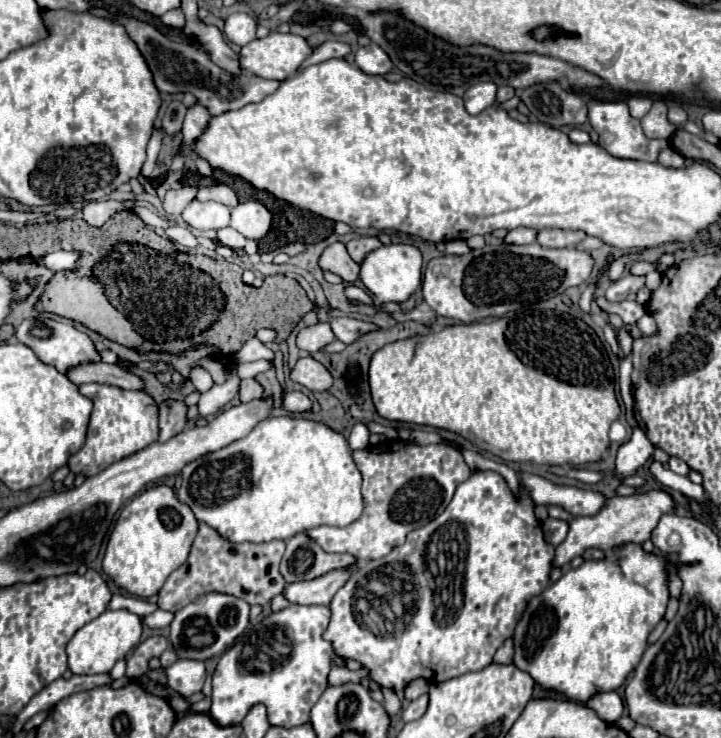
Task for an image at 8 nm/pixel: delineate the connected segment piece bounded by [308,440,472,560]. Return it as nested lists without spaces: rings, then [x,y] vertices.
[[[402,440],[354,450],[352,456],[362,474],[362,516],[344,528],[312,528],[308,536],[326,552],[348,552],[358,560],[378,560],[392,548],[402,546],[408,532],[422,528],[444,512],[456,486],[472,474],[462,454],[444,444],[418,446]]]

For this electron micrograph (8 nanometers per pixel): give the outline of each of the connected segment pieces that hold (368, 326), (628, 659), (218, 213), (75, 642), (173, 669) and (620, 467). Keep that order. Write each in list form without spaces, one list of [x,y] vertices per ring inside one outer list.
[[[340,316],[340,318],[332,318],[330,326],[336,334],[336,338],[344,344],[352,344],[354,340],[358,340],[360,336],[364,336],[366,332],[374,332],[378,330],[376,324],[372,322],[364,322],[364,320],[356,320],[350,316]]]
[[[638,544],[614,548],[604,560],[588,560],[580,568],[566,570],[552,586],[534,596],[514,628],[512,664],[528,672],[542,690],[554,690],[568,700],[586,704],[590,696],[618,690],[628,674],[638,666],[648,634],[660,622],[668,604],[666,562],[656,554],[646,554]]]
[[[194,198],[182,210],[182,218],[186,224],[198,230],[220,230],[230,224],[230,208],[212,200],[200,202]]]
[[[106,610],[72,636],[72,640],[66,646],[68,654],[68,668],[72,674],[100,674],[100,672],[110,672],[112,666],[128,656],[128,652],[140,642],[142,634],[142,622],[136,614],[128,610]]]
[[[176,660],[172,666],[166,668],[168,686],[182,696],[190,696],[202,690],[206,680],[204,662],[198,660]]]
[[[636,424],[634,432],[632,432],[632,438],[618,448],[614,476],[618,480],[626,480],[626,478],[634,476],[638,472],[638,468],[642,468],[650,460],[652,452],[654,452],[654,446],[646,438],[644,430]]]

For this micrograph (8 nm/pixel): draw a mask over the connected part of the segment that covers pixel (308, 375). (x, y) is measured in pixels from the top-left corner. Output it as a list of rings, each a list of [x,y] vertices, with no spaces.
[[[312,356],[308,358],[300,358],[292,370],[290,376],[294,382],[300,382],[302,386],[306,386],[312,392],[324,392],[332,386],[332,376],[330,372],[316,362]]]

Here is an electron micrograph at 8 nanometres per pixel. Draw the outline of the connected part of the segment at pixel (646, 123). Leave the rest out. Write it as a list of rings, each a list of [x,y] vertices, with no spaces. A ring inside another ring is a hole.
[[[656,102],[652,104],[650,112],[640,120],[642,122],[642,130],[648,138],[670,138],[674,132],[670,130],[670,122],[666,118],[666,104],[664,102]]]

